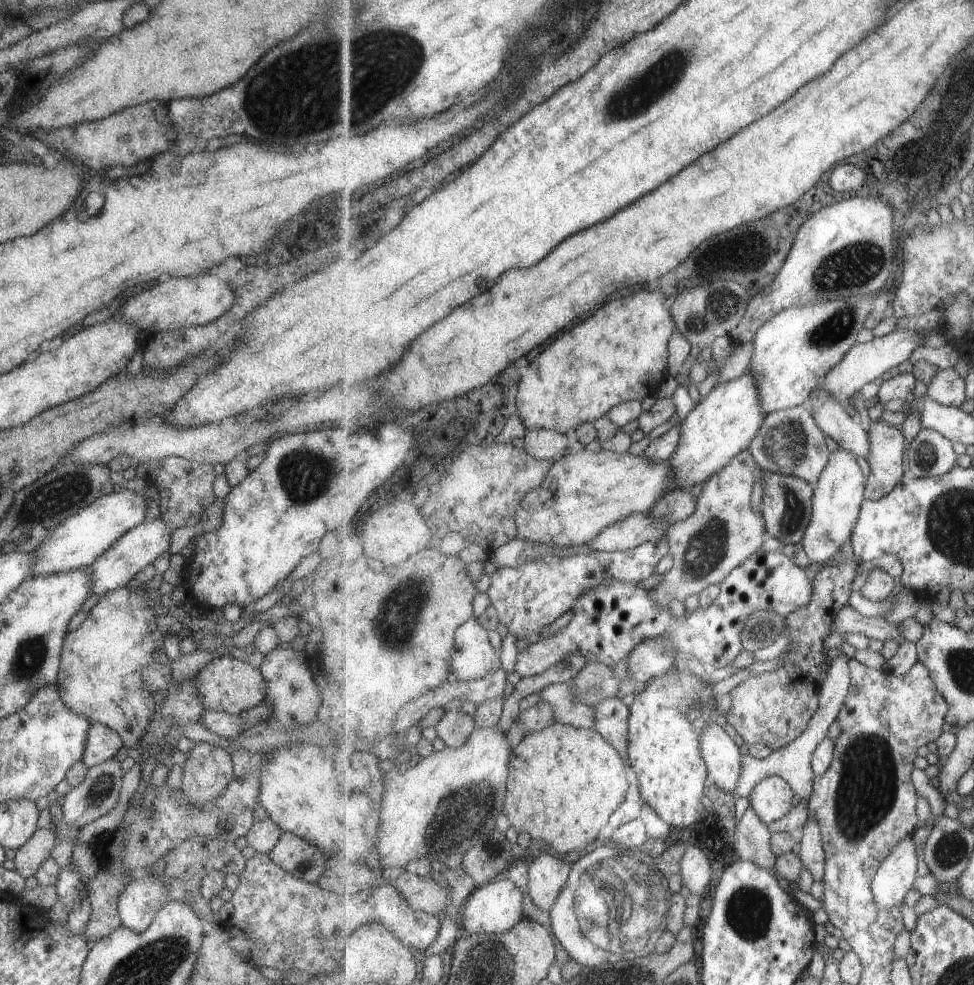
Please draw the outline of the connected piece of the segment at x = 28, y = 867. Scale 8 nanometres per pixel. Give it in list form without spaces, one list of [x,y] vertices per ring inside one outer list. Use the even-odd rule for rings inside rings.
[[[36,828],[27,842],[14,850],[14,870],[24,879],[33,876],[49,856],[54,843],[55,836],[51,828]]]

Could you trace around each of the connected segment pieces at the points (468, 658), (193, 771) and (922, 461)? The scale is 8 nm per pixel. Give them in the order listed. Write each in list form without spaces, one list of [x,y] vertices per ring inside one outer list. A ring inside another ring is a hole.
[[[471,617],[456,632],[456,650],[450,674],[459,681],[482,679],[502,666],[502,656],[491,646],[487,629],[477,617]]]
[[[198,741],[186,754],[180,789],[190,803],[200,807],[220,795],[231,779],[231,759],[227,751]]]
[[[922,429],[907,449],[910,472],[920,479],[947,474],[956,466],[953,441],[935,429]]]

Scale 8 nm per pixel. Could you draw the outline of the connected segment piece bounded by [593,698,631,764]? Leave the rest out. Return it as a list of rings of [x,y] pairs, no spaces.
[[[607,699],[602,701],[596,710],[596,729],[620,752],[621,758],[629,764],[629,747],[630,747],[630,706],[626,706],[621,699]]]

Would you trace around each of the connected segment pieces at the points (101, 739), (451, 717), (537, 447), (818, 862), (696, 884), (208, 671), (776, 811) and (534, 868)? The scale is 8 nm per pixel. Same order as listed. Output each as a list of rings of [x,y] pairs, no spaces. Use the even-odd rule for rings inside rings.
[[[91,723],[86,734],[80,761],[87,768],[114,758],[115,753],[122,746],[119,735],[102,724]]]
[[[462,709],[449,710],[435,724],[435,729],[437,736],[445,742],[445,746],[454,749],[461,748],[470,734],[477,729],[476,718]]]
[[[526,429],[525,450],[538,459],[557,460],[565,456],[564,451],[573,441],[572,434],[561,434],[556,430]]]
[[[808,818],[809,822],[799,831],[798,854],[804,862],[804,868],[812,872],[815,881],[823,881],[826,873],[826,852],[822,841],[819,823]]]
[[[691,846],[682,858],[682,877],[688,893],[703,894],[711,880],[713,870],[707,854],[699,846]]]
[[[226,654],[209,660],[192,678],[192,685],[197,689],[200,703],[204,709],[237,715],[249,708],[259,705],[265,696],[266,682],[261,673],[245,661],[237,661]]]
[[[769,775],[751,790],[750,804],[767,823],[783,818],[793,808],[795,790],[788,780],[779,775]]]
[[[549,851],[532,858],[529,865],[529,896],[536,906],[551,912],[568,882],[572,865],[551,856]]]

